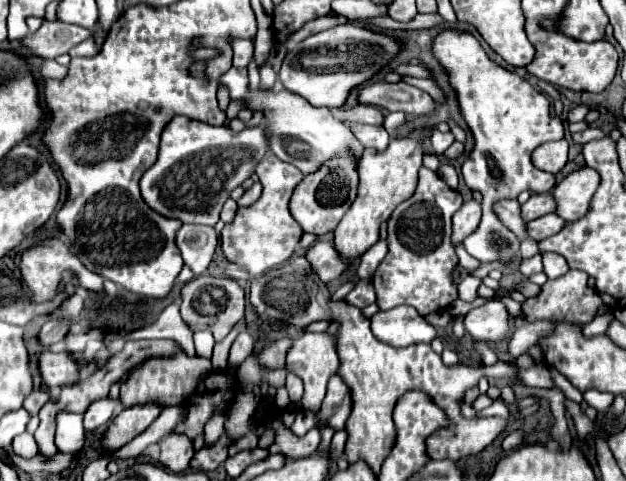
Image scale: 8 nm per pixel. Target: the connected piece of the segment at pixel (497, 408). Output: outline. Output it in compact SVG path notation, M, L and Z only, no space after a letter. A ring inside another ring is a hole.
M495 400L491 406L487 406L485 410L477 412L477 416L475 416L475 418L489 418L489 416L507 418L507 414L509 414L509 408L507 408L507 404L505 404L503 400Z

